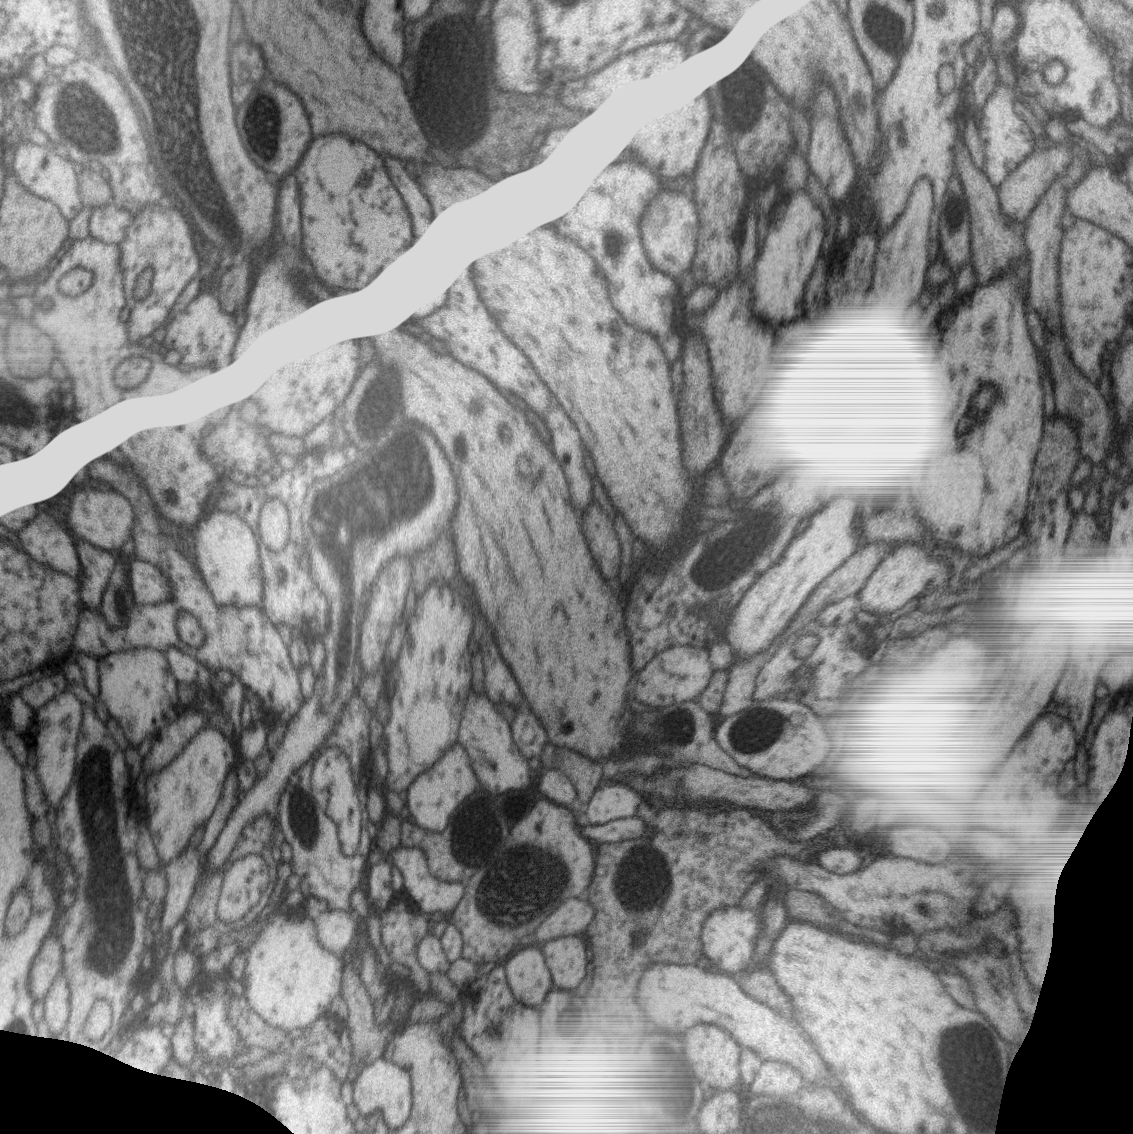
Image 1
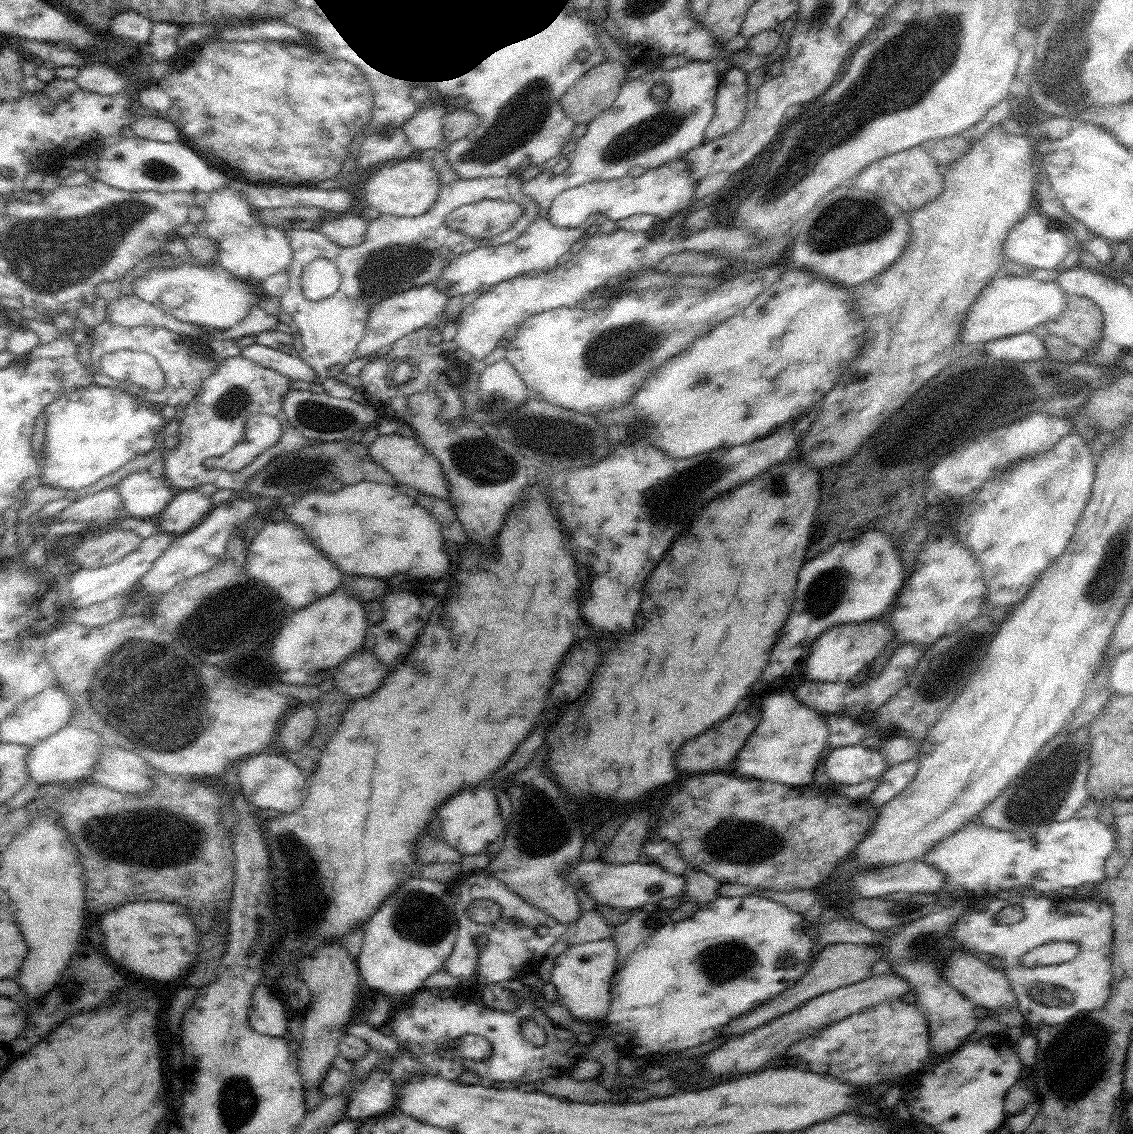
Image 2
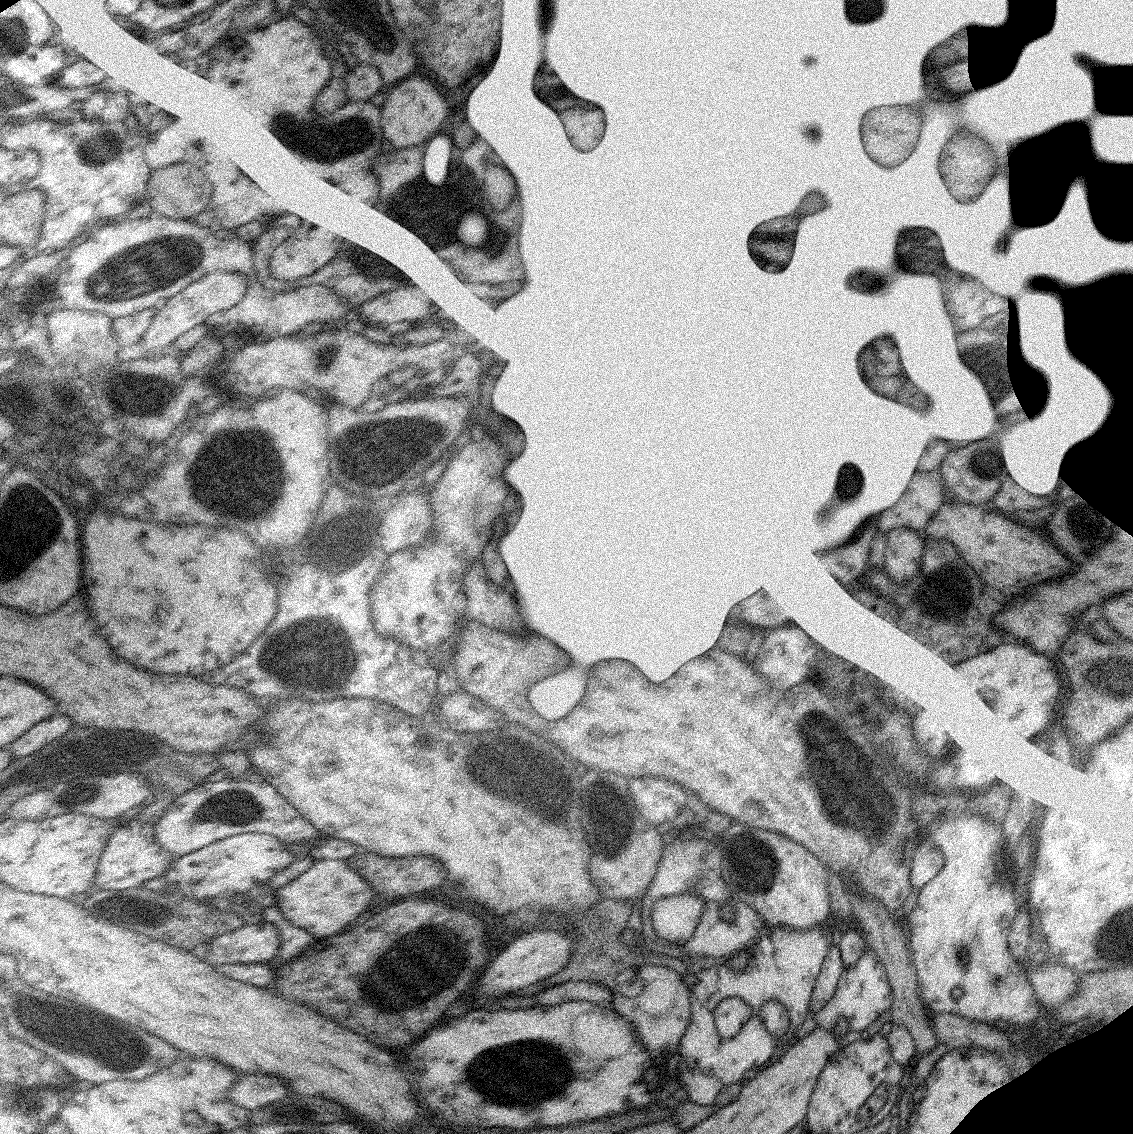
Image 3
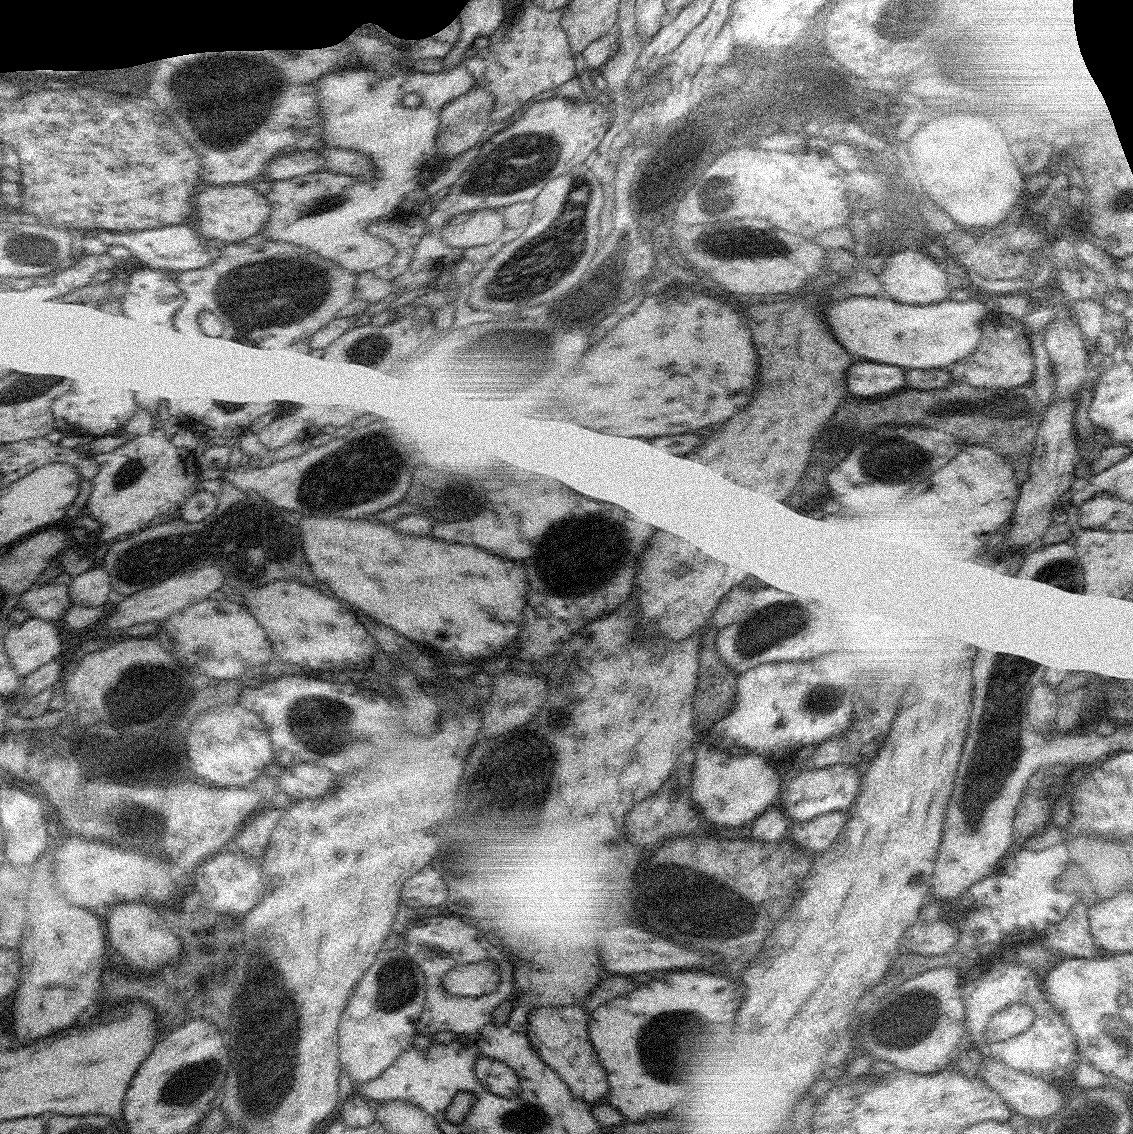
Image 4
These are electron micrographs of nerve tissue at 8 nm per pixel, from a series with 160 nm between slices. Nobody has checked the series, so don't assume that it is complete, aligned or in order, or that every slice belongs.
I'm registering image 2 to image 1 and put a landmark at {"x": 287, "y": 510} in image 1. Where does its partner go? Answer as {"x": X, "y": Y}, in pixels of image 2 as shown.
{"x": 431, "y": 355}

